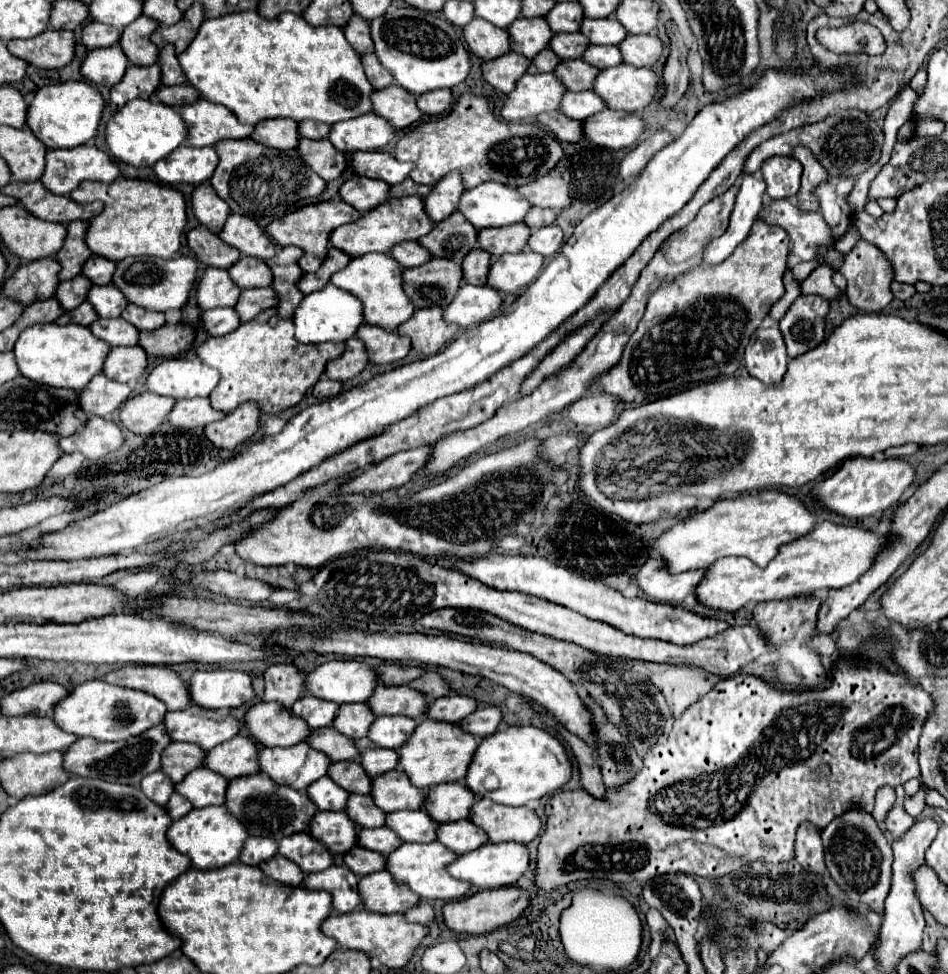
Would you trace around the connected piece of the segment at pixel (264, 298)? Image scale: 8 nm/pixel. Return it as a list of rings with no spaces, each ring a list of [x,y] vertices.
[[[263,287],[263,289],[243,289],[233,309],[237,311],[243,323],[243,321],[251,321],[259,311],[275,305],[277,305],[277,295],[273,295],[271,287]]]

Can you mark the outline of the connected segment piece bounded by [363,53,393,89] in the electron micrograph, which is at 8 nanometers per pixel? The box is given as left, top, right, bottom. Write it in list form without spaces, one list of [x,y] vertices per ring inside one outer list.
[[[373,53],[363,57],[363,69],[365,69],[365,75],[367,75],[369,83],[371,83],[375,89],[381,89],[381,87],[387,87],[387,85],[393,83],[389,71],[385,71],[385,69],[377,63],[377,57],[375,57]]]

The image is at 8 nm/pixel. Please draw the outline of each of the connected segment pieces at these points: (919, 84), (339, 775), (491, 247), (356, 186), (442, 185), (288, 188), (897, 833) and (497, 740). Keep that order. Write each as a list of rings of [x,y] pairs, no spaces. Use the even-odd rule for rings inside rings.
[[[920,69],[910,81],[910,87],[919,95],[925,88],[928,73],[926,69]]]
[[[339,761],[331,763],[327,775],[339,785],[345,787],[347,793],[361,793],[367,795],[371,791],[371,779],[361,771],[361,765],[355,761]]]
[[[513,223],[505,227],[487,227],[477,233],[477,243],[491,257],[501,257],[505,253],[521,253],[525,249],[525,239],[529,229],[525,223]]]
[[[351,177],[339,187],[339,195],[345,203],[357,207],[357,211],[367,213],[369,209],[381,205],[387,199],[389,185],[381,183],[379,179],[369,177]]]
[[[451,171],[431,189],[427,197],[423,197],[425,213],[433,219],[433,223],[439,223],[457,209],[461,191],[461,175],[457,175],[457,171]]]
[[[225,139],[215,145],[215,151],[219,155],[219,163],[209,179],[211,187],[233,213],[259,219],[263,221],[263,227],[273,219],[313,203],[313,199],[317,199],[325,189],[325,181],[301,163],[295,149],[281,151],[261,147],[259,143],[253,143],[253,139]]]
[[[901,803],[893,805],[893,809],[891,809],[891,811],[887,813],[887,817],[885,817],[885,825],[887,825],[887,829],[889,829],[889,833],[891,833],[893,839],[901,837],[913,823],[915,823],[915,817],[911,817],[911,815],[903,809]]]
[[[503,727],[481,739],[469,763],[465,785],[475,797],[487,797],[501,805],[527,805],[555,793],[571,777],[571,763],[563,743],[537,727]]]

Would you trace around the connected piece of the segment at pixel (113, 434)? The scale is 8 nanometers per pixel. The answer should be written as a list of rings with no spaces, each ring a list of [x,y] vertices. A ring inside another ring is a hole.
[[[91,417],[87,423],[75,431],[71,437],[59,439],[63,453],[81,453],[85,459],[99,459],[123,445],[121,429],[101,417]]]

